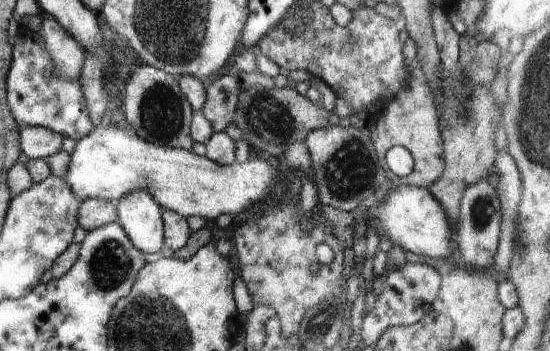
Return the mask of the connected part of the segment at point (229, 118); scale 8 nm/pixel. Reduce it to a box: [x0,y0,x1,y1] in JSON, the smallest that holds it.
[201,75,239,132]

